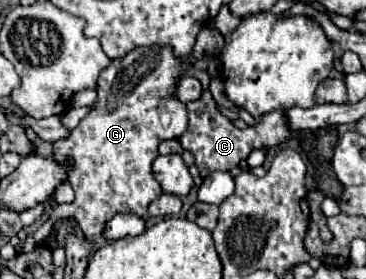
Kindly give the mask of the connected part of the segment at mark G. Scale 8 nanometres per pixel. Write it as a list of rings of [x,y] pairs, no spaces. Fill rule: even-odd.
[[[210,21],[202,27],[202,33],[198,33],[198,41],[188,59],[176,57],[170,45],[138,47],[122,59],[112,59],[98,77],[98,99],[92,111],[66,139],[58,139],[52,145],[54,161],[60,165],[72,161],[68,179],[76,199],[54,209],[52,217],[40,225],[40,229],[30,231],[18,247],[20,253],[34,251],[50,235],[50,227],[62,217],[74,217],[88,239],[100,235],[116,213],[134,213],[142,219],[148,217],[148,205],[162,195],[162,187],[152,175],[152,161],[158,157],[158,145],[164,139],[182,137],[188,129],[186,105],[176,97],[178,79],[196,59],[204,55],[216,57],[222,51],[222,41],[224,35]]]

